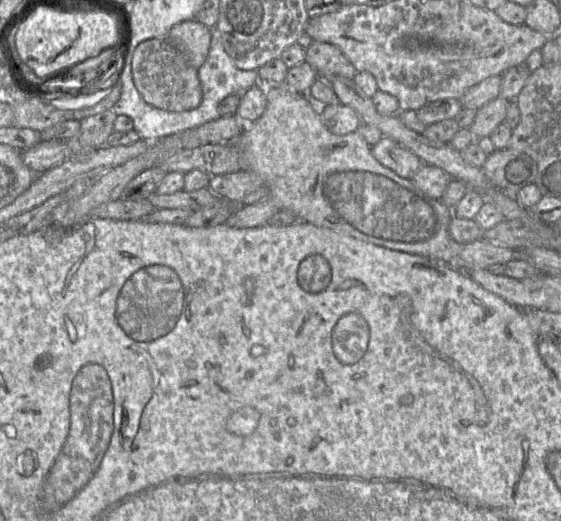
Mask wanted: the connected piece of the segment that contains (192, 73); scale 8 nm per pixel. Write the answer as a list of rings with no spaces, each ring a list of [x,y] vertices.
[[[167,38],[149,39],[137,46],[132,57],[132,76],[134,85],[144,101],[155,108],[168,112],[184,112],[197,108],[202,102],[203,93],[198,70],[187,62]]]

